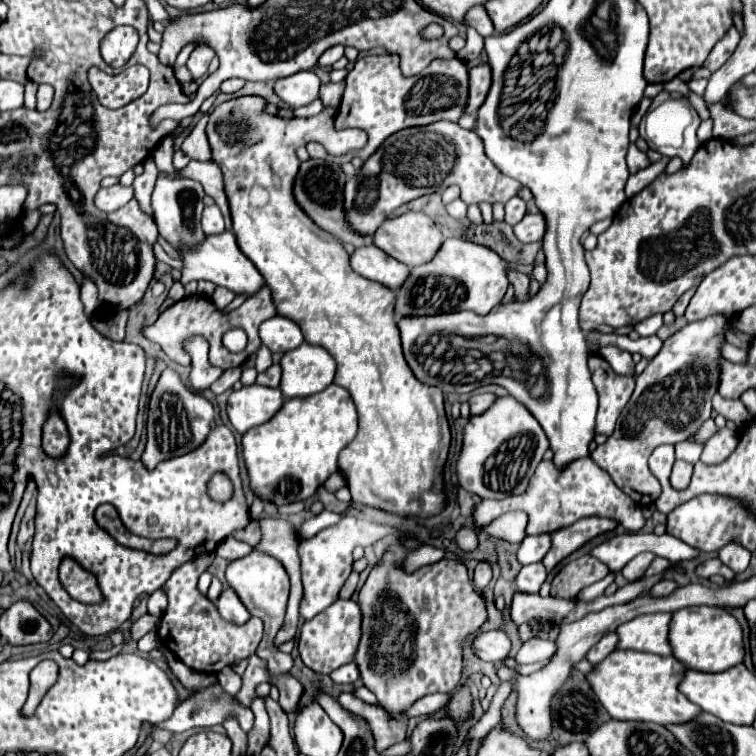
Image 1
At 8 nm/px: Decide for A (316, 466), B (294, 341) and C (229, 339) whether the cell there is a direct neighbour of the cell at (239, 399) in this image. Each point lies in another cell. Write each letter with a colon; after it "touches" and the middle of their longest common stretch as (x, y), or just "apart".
A: touches (267, 421)
B: apart
C: apart

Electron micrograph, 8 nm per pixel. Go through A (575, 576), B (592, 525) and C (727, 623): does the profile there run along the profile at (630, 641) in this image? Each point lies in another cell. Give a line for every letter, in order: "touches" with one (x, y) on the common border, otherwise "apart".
A: apart
B: apart
C: touches (668, 634)

